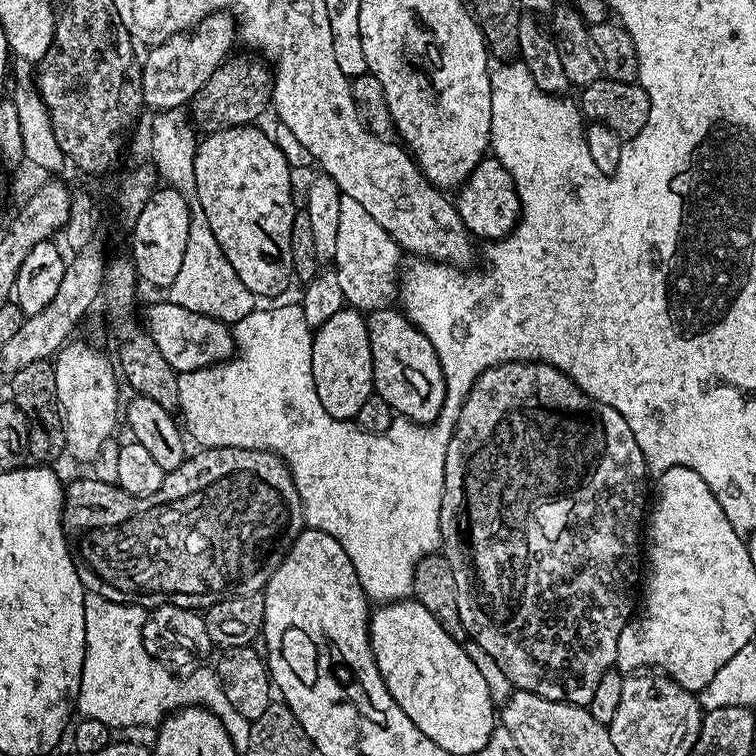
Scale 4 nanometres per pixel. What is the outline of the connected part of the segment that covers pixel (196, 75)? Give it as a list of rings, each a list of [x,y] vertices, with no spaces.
[[[212,13],[200,20],[195,28],[179,32],[161,44],[153,45],[141,63],[145,107],[157,112],[175,111],[187,105],[203,83],[214,74],[214,70],[229,57],[237,34],[238,26],[231,13]]]

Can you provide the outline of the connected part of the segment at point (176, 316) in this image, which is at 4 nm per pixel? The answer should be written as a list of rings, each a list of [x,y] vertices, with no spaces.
[[[171,302],[163,303],[149,306],[146,331],[154,340],[154,346],[158,346],[162,358],[166,358],[166,362],[170,362],[170,366],[178,374],[209,368],[212,364],[223,364],[233,355],[234,341],[229,325],[206,314],[186,310],[186,306],[178,306]]]

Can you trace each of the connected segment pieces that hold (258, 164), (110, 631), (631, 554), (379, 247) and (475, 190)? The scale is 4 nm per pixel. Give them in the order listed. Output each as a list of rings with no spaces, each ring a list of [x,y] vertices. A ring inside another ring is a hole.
[[[239,124],[236,128],[223,128],[209,132],[197,143],[194,158],[196,197],[222,246],[222,254],[234,266],[234,274],[242,278],[242,286],[252,291],[253,296],[280,296],[288,288],[288,279],[293,279],[290,258],[290,230],[296,217],[297,205],[292,205],[292,175],[285,156],[285,149],[276,145],[262,129],[252,124]]]
[[[88,592],[84,598],[86,610],[86,640],[84,641],[84,673],[80,679],[80,689],[76,695],[76,708],[81,717],[97,720],[107,728],[140,728],[143,724],[159,725],[169,714],[185,706],[203,706],[212,712],[222,722],[226,734],[230,734],[230,742],[234,742],[237,753],[244,753],[250,742],[250,726],[252,721],[242,718],[226,694],[221,690],[219,683],[212,682],[209,688],[199,688],[196,684],[179,684],[173,673],[164,665],[159,664],[154,657],[142,646],[144,631],[142,626],[148,621],[148,612],[136,606],[126,606],[122,602],[110,602],[98,594]]]
[[[511,360],[505,364],[499,364],[486,371],[476,379],[470,394],[465,398],[462,410],[456,419],[456,429],[452,431],[450,442],[446,446],[446,470],[444,471],[444,489],[442,490],[442,506],[440,507],[440,542],[442,555],[450,562],[450,570],[454,570],[454,586],[458,586],[458,614],[462,618],[462,626],[468,631],[469,637],[476,640],[482,649],[490,654],[491,658],[502,668],[512,683],[513,689],[521,692],[537,692],[547,700],[557,700],[563,704],[579,704],[581,706],[591,705],[594,690],[602,679],[602,674],[614,667],[616,655],[620,649],[620,635],[628,621],[634,615],[634,609],[638,604],[638,592],[636,596],[636,583],[642,580],[642,529],[646,524],[646,504],[644,508],[644,479],[648,476],[650,465],[645,460],[638,442],[634,438],[634,430],[626,426],[626,418],[618,414],[610,406],[590,398],[578,387],[570,377],[549,364],[541,364],[534,360]]]
[[[342,196],[334,270],[338,274],[345,301],[364,314],[393,307],[398,300],[397,281],[402,276],[400,256],[402,249],[392,241],[390,234],[386,234],[386,230],[382,230],[382,226],[378,226],[378,222],[374,222],[370,214],[362,210],[361,204],[354,202],[354,198]]]
[[[495,158],[481,160],[460,185],[454,203],[462,222],[477,241],[505,240],[520,221],[520,195],[514,186],[514,178],[506,166],[502,166],[502,162]]]

